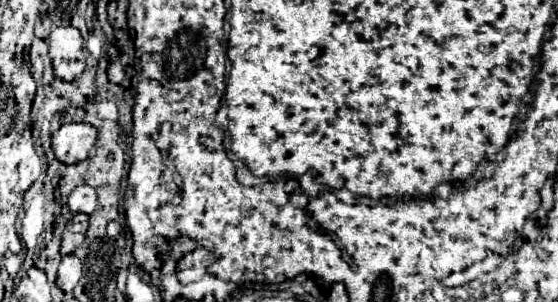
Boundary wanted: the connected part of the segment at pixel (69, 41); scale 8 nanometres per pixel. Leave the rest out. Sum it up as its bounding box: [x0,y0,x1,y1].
[50,27,84,81]

